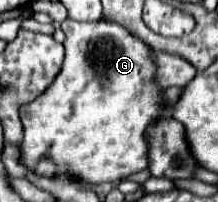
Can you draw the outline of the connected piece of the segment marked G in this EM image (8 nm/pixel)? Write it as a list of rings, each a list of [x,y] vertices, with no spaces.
[[[65,19],[61,29],[67,37],[63,69],[45,95],[21,109],[25,127],[23,163],[45,177],[75,173],[87,185],[113,183],[147,169],[149,145],[145,131],[171,109],[165,101],[165,89],[155,81],[153,51],[125,27],[105,19],[91,23]]]

